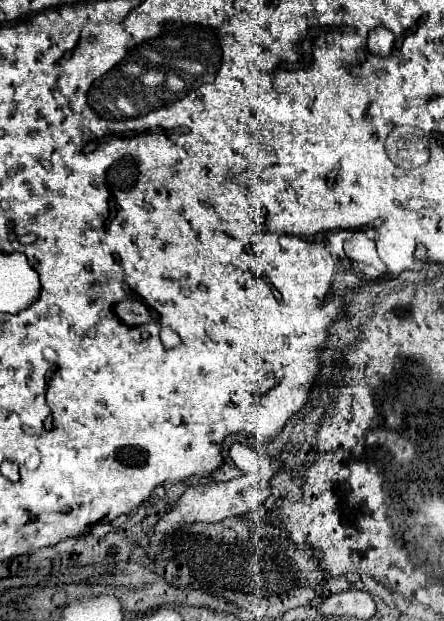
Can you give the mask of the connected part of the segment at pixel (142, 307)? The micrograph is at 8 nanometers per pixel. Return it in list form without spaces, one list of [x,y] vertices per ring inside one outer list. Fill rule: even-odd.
[[[133,299],[118,303],[115,307],[115,313],[124,323],[130,326],[145,324],[152,319],[151,311],[147,305]]]

